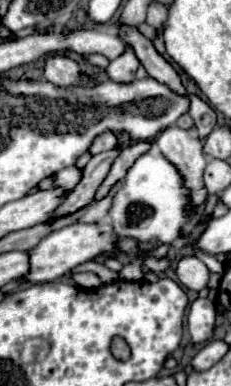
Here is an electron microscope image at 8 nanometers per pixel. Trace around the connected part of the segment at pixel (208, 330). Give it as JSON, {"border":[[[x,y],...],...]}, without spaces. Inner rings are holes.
{"border":[[[197,298],[189,308],[189,334],[195,344],[211,340],[215,332],[215,306],[209,298]]]}

